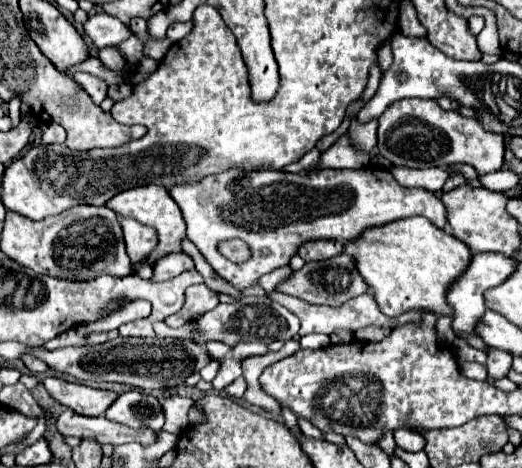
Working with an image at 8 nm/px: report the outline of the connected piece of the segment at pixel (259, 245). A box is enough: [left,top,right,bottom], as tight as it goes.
[170,166,448,290]

